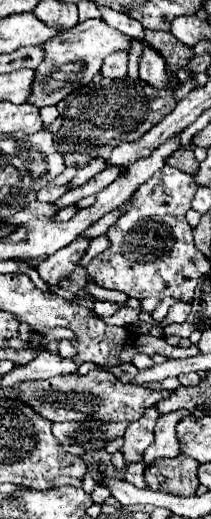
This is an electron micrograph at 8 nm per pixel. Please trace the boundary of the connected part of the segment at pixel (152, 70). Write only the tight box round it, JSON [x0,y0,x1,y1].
[139,48,171,90]

